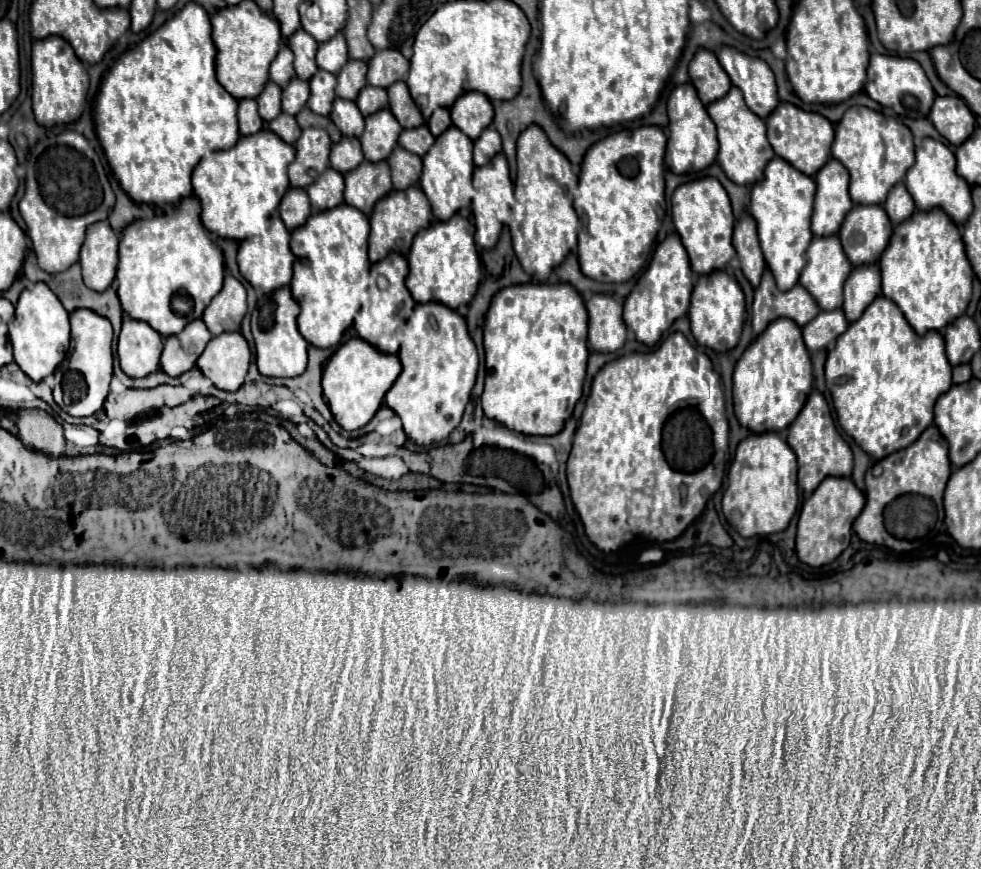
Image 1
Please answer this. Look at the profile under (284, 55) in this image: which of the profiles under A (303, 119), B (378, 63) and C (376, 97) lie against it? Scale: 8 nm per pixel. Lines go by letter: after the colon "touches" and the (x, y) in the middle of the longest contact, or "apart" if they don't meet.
A: apart
B: apart
C: apart

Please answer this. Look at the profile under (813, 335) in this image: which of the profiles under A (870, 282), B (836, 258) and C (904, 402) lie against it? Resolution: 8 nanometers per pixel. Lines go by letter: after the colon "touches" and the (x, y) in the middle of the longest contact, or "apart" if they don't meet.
A: touches (844, 315)
B: touches (830, 309)
C: touches (839, 336)

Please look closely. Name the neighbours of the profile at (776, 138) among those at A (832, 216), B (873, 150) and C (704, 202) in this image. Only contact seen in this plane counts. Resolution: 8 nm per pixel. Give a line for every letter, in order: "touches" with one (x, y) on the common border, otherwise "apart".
A: touches (821, 166)
B: touches (832, 141)
C: apart

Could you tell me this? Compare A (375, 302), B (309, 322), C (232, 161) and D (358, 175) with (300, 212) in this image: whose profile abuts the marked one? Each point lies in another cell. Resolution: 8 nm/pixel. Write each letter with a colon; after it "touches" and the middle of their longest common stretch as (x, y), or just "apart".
A: apart
B: touches (304, 223)
C: touches (281, 200)
D: apart

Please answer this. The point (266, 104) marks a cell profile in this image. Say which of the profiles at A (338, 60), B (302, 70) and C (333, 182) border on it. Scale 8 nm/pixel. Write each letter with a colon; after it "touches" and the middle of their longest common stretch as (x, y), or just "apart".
A: apart
B: apart
C: apart

